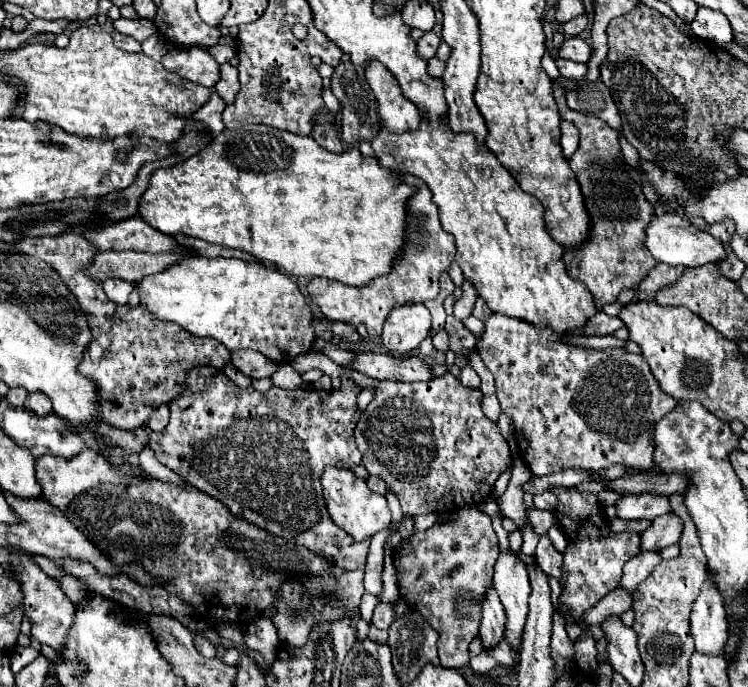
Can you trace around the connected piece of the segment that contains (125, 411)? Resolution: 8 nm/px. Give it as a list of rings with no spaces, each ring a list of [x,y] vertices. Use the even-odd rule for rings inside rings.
[[[65,232],[59,236],[23,238],[15,242],[15,246],[21,252],[51,264],[73,294],[77,294],[81,310],[93,332],[93,340],[85,350],[83,362],[79,364],[79,372],[97,384],[99,412],[107,424],[125,430],[145,426],[155,408],[169,404],[183,394],[185,378],[191,368],[215,366],[221,370],[231,362],[231,350],[213,338],[197,338],[187,330],[181,330],[175,322],[161,322],[141,304],[131,308],[129,304],[117,306],[115,302],[109,302],[103,286],[83,274],[85,266],[93,260],[93,254],[97,254],[97,246],[87,242],[83,234]],[[93,346],[101,346],[101,352],[95,352],[101,358],[93,358]]]

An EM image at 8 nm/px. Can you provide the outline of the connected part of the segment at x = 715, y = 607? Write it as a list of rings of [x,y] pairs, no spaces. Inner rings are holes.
[[[707,580],[691,608],[691,634],[697,650],[701,650],[703,654],[723,654],[723,646],[727,640],[725,618],[727,614],[723,598],[713,582]]]

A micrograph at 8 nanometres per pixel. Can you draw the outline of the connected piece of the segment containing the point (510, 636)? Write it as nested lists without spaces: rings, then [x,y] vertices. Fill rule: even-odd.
[[[499,552],[499,558],[495,562],[493,588],[497,590],[507,612],[505,640],[509,640],[513,646],[521,646],[531,586],[527,566],[515,552]]]

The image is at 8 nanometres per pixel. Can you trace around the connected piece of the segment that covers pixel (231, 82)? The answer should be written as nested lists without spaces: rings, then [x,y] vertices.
[[[221,66],[221,80],[215,84],[215,92],[223,98],[225,104],[235,102],[235,96],[239,94],[239,78],[235,66]]]

